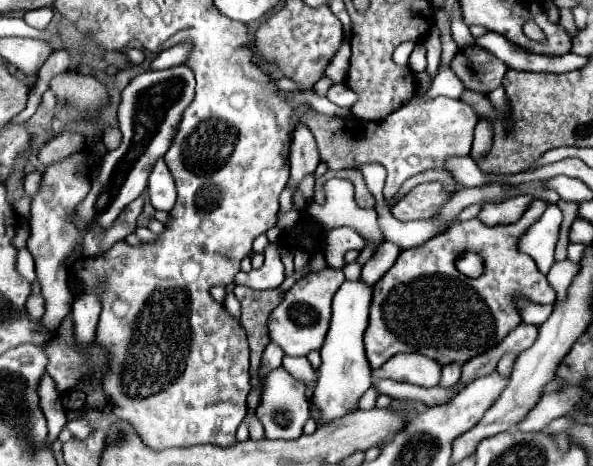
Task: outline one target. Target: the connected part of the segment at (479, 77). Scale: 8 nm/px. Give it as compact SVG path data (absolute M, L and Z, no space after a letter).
M474 43L460 47L450 67L466 89L482 95L488 95L492 89L500 87L502 77L508 71L508 67L500 59Z

